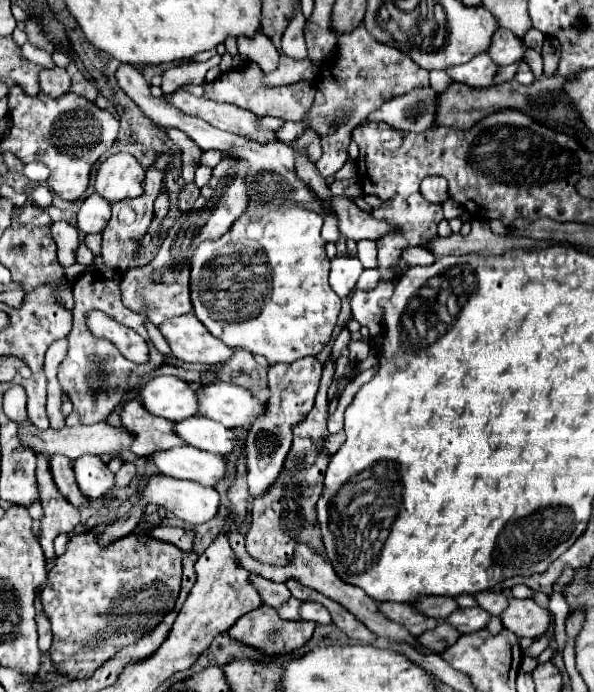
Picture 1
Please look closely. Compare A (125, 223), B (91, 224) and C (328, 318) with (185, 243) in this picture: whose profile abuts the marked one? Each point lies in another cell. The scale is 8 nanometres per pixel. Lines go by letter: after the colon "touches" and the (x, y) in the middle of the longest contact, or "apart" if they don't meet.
A: touches (129, 266)
B: apart
C: touches (194, 251)

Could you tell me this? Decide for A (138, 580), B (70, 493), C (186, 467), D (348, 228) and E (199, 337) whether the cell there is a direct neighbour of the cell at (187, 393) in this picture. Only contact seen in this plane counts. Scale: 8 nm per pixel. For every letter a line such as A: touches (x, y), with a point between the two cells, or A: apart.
A: apart
B: apart
C: apart
D: apart
E: apart

